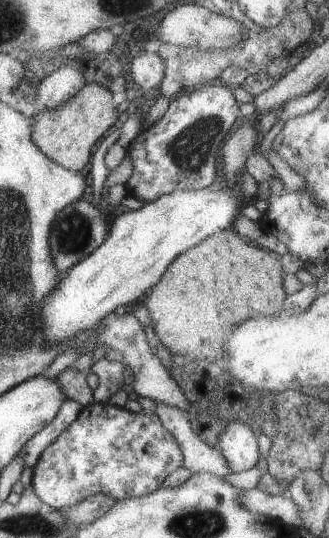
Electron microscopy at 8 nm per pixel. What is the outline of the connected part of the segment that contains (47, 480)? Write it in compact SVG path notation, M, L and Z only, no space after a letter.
M92 400L82 407L79 416L39 456L37 464L28 472L34 493L51 508L65 511L83 499L97 493L114 496L117 500L142 497L159 489L163 481L184 466L181 447L170 432L165 430L155 413L134 413Z

